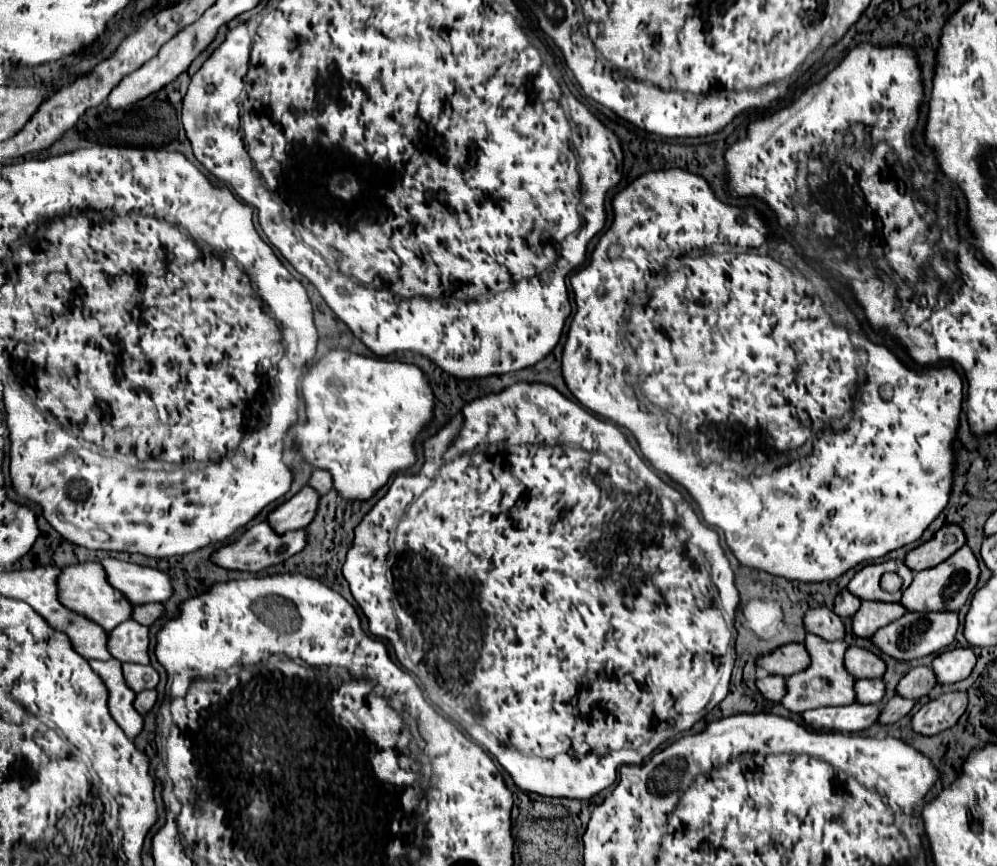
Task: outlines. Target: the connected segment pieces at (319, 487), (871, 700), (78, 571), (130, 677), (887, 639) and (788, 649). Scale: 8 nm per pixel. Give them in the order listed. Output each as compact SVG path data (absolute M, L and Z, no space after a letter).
M314 471L308 479L308 485L318 491L320 495L326 495L330 491L330 475L328 471Z
M860 679L854 683L856 703L860 705L876 705L884 697L884 681L882 679Z
M80 563L80 565L68 565L60 569L58 575L58 595L60 603L68 607L70 611L88 617L96 625L100 625L104 631L112 631L122 621L128 621L132 615L132 605L126 597L122 597L120 591L116 591L108 581L102 565L98 563Z
M122 663L122 673L126 685L140 693L144 689L154 689L158 685L158 673L152 665L136 665L136 663Z
M906 613L894 623L878 629L876 635L872 635L872 643L888 657L912 661L948 647L954 641L956 631L958 631L958 613Z
M790 643L776 647L774 651L758 657L758 667L768 671L770 675L790 677L798 671L804 671L810 665L810 657L800 643Z

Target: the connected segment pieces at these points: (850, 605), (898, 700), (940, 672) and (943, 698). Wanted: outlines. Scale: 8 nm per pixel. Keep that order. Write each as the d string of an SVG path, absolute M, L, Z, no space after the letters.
M844 589L834 601L834 613L838 613L838 617L842 617L842 619L848 619L858 611L860 603L862 601L858 601L858 597L850 597L850 593L846 593L846 589Z
M892 697L880 711L880 717L878 717L878 723L880 725L892 725L896 723L898 719L902 719L910 709L914 707L914 701L908 701L908 699L902 699L902 697Z
M952 649L944 651L930 663L930 669L934 671L938 685L958 683L966 679L976 665L976 655L972 649Z
M944 693L938 699L926 703L916 711L910 719L910 727L914 733L932 737L938 735L950 727L956 725L956 721L962 717L966 711L966 693Z

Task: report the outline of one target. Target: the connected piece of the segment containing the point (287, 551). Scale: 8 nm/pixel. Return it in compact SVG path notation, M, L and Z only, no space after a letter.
M258 523L258 525L250 527L244 535L240 535L234 543L228 543L228 545L216 549L210 557L210 561L222 569L228 569L228 571L252 571L252 573L256 573L256 571L262 571L270 565L286 561L294 553L302 551L304 545L306 545L304 531L288 531L286 535L278 537L278 535L274 535L274 531L270 529L268 523Z

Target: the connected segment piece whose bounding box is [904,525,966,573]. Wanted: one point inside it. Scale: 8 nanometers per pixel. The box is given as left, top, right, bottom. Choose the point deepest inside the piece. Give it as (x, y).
(948, 539)

